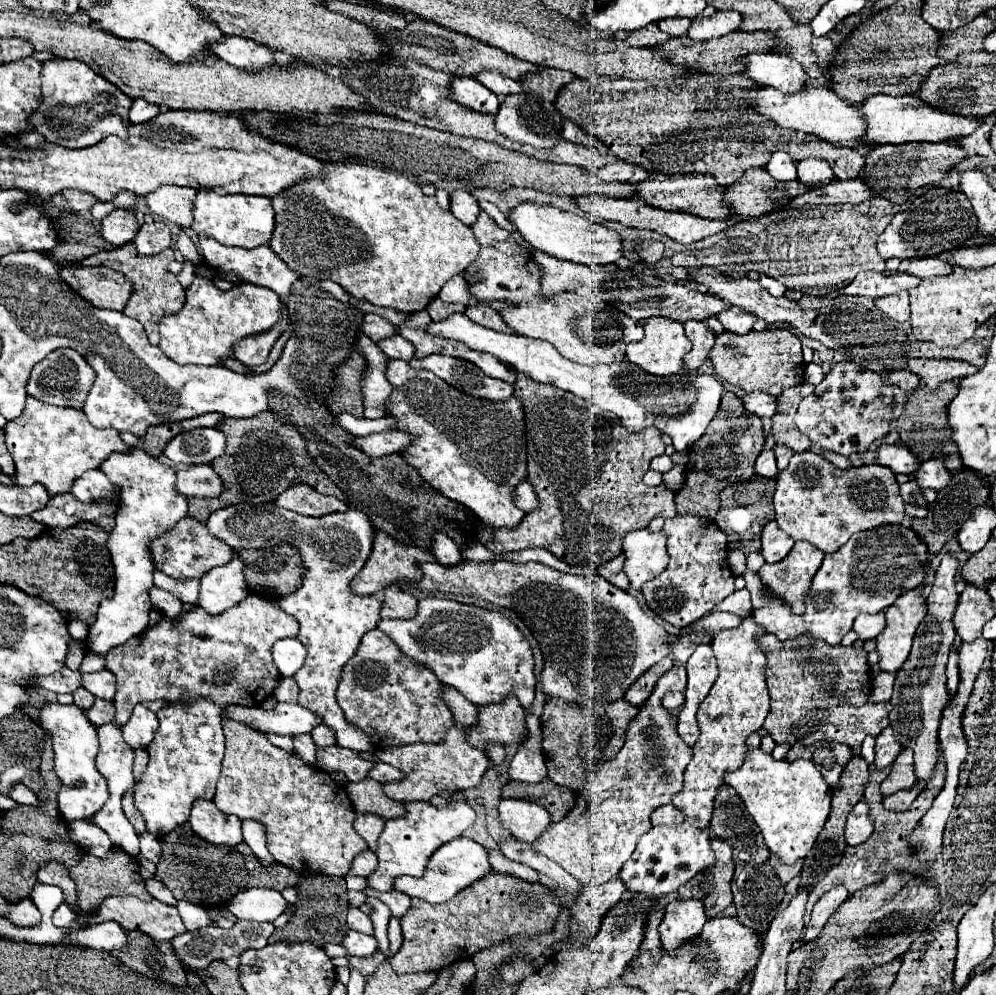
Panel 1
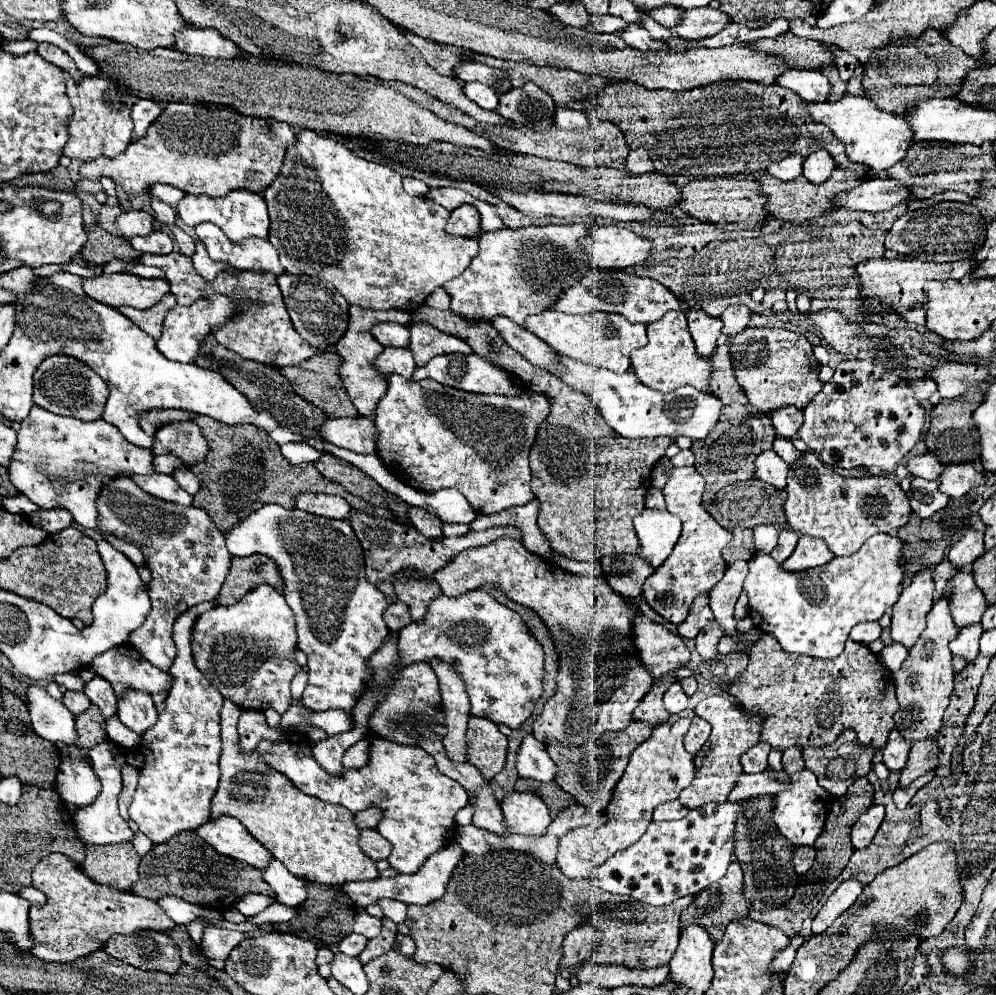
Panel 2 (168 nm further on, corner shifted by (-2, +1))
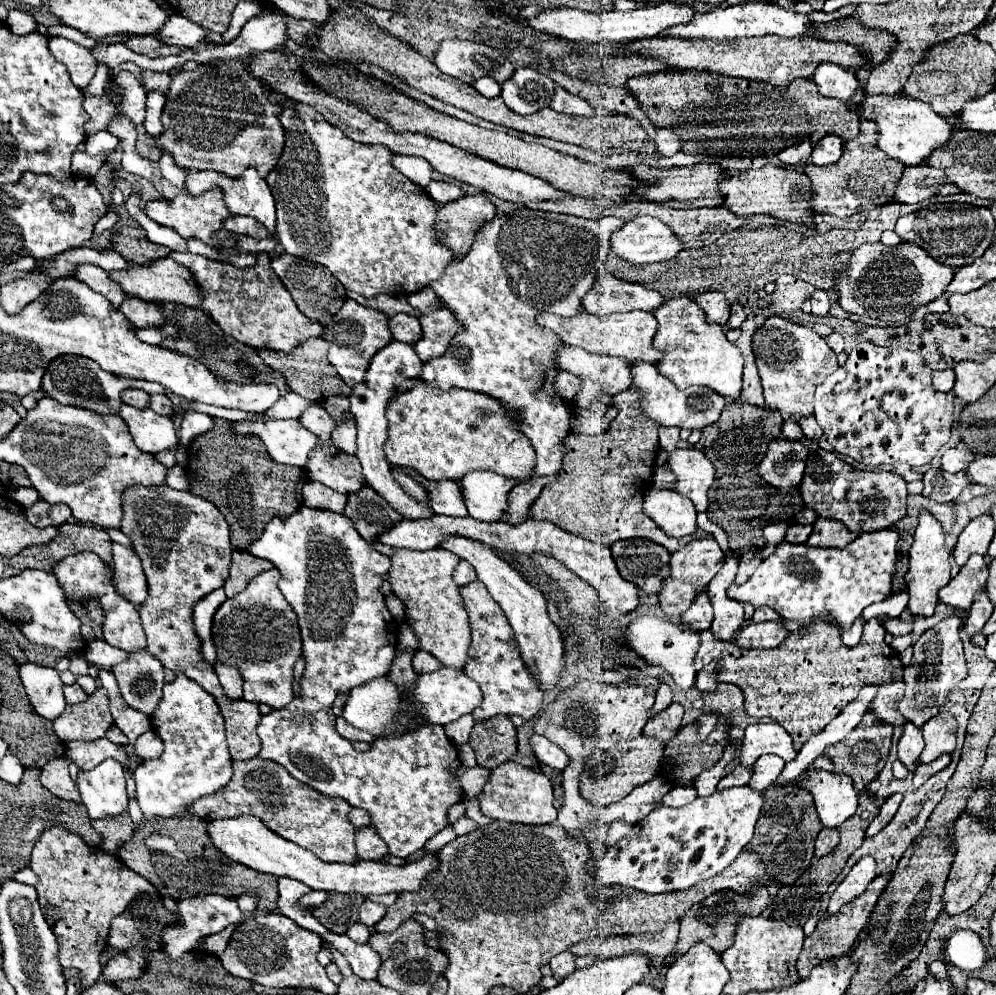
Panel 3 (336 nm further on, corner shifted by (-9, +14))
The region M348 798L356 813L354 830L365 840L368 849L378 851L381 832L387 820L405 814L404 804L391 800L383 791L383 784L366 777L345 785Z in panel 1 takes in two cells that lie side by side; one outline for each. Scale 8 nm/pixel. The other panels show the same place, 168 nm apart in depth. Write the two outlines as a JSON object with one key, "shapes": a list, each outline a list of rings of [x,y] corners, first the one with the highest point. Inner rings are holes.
{"shapes":[[[[370,777],[347,783],[345,788],[355,812],[359,814],[374,814],[385,821],[405,814],[404,804],[388,798],[384,794],[383,784]]],[[[356,813],[356,819],[354,819],[354,830],[356,830],[356,833],[365,840],[368,849],[372,850],[372,852],[378,851],[384,823],[384,819],[379,818],[379,816],[374,814]]]]}

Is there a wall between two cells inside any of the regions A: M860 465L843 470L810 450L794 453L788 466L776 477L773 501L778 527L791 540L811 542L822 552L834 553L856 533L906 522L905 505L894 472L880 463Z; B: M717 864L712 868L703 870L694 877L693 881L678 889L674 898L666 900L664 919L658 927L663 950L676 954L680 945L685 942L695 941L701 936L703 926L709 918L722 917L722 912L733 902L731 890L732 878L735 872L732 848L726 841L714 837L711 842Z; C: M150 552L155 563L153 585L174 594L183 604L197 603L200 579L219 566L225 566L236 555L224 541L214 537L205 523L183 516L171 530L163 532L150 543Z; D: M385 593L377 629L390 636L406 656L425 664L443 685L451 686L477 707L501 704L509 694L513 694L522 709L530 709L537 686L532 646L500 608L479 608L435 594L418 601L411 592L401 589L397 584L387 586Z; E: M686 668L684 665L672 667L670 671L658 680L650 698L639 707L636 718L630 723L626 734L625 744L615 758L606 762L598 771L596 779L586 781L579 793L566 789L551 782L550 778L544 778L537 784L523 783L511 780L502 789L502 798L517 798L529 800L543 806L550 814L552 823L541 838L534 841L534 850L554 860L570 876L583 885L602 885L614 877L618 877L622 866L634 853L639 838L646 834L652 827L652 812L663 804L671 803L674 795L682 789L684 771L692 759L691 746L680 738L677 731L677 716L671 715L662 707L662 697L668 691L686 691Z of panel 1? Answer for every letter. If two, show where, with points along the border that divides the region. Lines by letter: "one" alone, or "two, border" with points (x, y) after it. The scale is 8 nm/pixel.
A: one
B: two, border (674, 897), (683, 900), (693, 897), (698, 900), (702, 904), (703, 912), (708, 918)
C: two, border (155, 567), (178, 580), (195, 578), (198, 581)
D: two, border (419, 601), (416, 604), (416, 612), (413, 617), (381, 619)
E: two, border (577, 793), (572, 807), (558, 821), (553, 821)

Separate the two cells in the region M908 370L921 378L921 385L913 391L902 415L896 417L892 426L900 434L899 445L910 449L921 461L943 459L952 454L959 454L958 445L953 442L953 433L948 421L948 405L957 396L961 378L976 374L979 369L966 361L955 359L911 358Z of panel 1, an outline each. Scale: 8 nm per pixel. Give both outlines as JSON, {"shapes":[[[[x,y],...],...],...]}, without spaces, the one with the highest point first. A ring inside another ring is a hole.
{"shapes":[[[[911,358],[908,370],[921,378],[921,383],[930,389],[939,388],[946,381],[957,381],[976,374],[979,369],[966,361],[955,359]]],[[[946,381],[935,389],[921,384],[913,391],[905,403],[904,413],[896,417],[892,425],[900,434],[899,445],[910,449],[912,454],[921,461],[943,459],[948,454],[959,454],[959,448],[953,442],[953,433],[948,421],[948,405],[957,396],[958,391],[957,381]]]]}

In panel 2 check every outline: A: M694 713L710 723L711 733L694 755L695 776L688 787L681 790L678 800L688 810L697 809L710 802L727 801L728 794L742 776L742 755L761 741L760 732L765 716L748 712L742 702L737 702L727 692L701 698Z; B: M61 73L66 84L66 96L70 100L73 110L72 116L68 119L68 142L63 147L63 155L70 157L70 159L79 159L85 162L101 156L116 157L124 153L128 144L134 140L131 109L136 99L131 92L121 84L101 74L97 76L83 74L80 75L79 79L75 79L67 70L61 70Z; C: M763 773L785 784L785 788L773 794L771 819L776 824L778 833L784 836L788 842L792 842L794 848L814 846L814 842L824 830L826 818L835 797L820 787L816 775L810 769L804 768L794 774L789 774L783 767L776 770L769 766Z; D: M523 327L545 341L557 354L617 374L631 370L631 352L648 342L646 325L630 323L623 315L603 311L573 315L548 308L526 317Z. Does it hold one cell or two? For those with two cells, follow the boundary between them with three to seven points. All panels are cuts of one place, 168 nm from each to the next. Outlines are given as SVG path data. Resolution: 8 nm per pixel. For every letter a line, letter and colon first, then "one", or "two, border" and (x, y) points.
A: one
B: one
C: one
D: one

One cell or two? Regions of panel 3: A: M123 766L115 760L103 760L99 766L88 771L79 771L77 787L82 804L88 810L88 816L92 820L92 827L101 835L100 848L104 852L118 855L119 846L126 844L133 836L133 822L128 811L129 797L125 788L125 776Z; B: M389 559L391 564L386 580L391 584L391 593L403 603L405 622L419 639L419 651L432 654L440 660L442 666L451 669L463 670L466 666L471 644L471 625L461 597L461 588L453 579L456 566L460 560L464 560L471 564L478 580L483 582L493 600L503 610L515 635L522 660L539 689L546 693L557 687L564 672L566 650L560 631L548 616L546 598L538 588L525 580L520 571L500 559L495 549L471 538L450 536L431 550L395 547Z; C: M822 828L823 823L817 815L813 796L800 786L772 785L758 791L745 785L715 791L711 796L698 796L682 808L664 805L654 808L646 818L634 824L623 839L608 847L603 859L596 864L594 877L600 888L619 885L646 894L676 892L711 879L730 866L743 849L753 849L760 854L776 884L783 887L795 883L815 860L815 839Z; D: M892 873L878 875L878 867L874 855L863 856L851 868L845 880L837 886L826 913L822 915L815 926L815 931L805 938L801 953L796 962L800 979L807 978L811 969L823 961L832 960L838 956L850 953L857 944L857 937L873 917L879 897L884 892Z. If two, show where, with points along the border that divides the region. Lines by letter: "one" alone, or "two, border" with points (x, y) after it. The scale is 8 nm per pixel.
A: two, border (127, 811), (123, 810), (116, 815), (105, 815), (102, 818), (92, 820)
B: two, border (437, 547), (443, 547), (452, 551), (460, 559)
C: two, border (762, 791), (761, 812), (756, 819), (753, 834), (746, 844), (746, 848)
D: two, border (877, 874), (859, 895), (847, 901), (835, 913), (825, 914)

